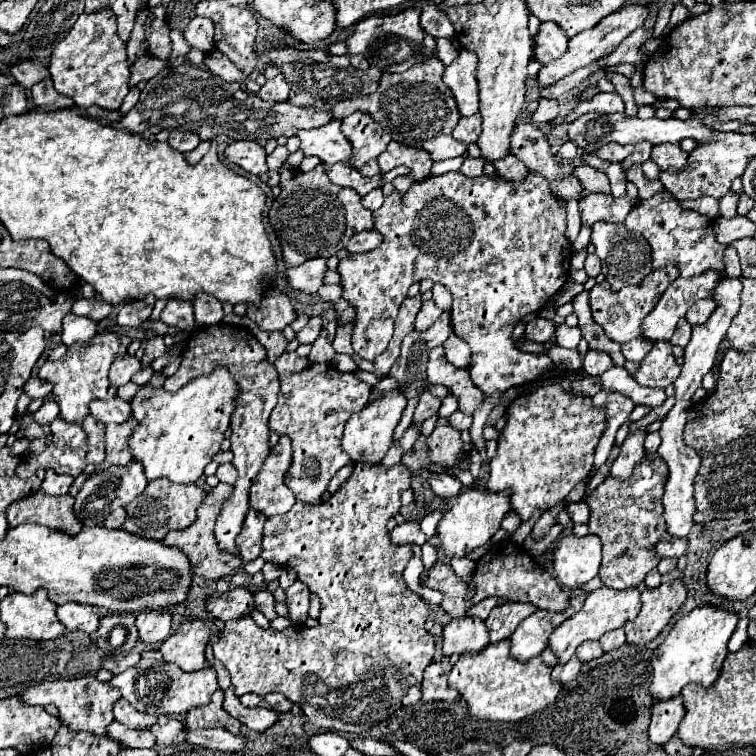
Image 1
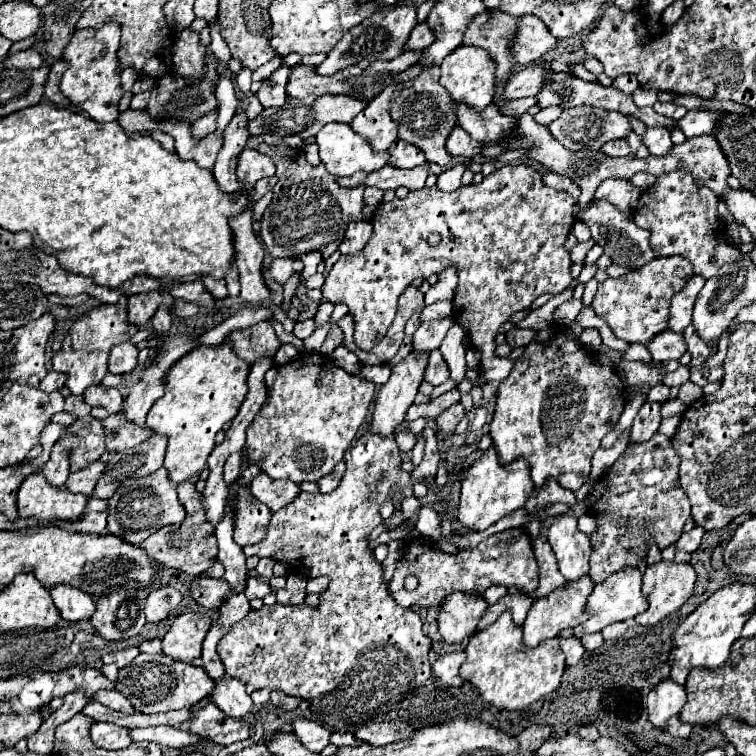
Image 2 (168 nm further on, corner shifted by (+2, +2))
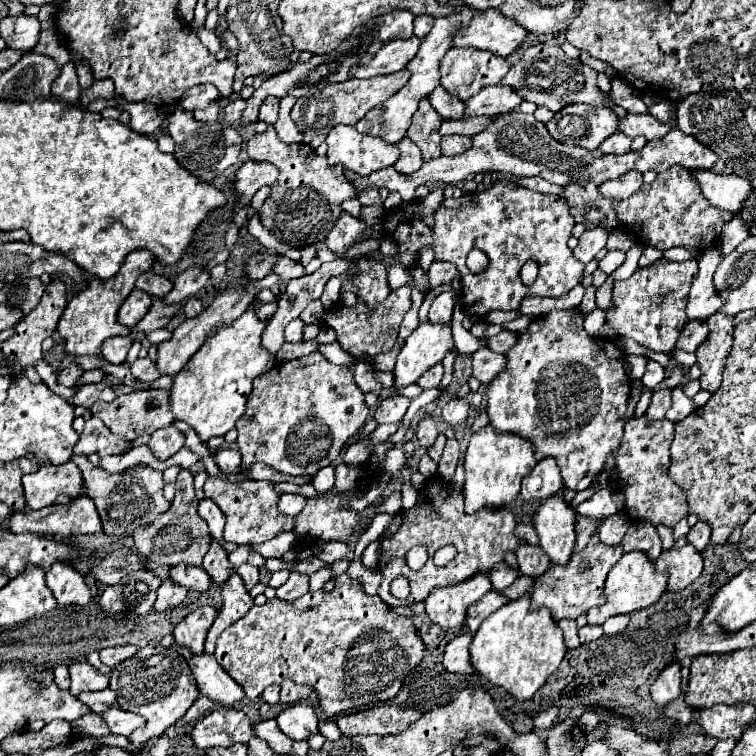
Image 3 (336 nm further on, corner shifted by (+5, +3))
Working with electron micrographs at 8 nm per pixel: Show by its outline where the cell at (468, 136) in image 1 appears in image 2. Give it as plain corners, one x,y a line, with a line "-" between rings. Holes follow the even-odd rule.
456,126
446,140
446,150
458,158
474,158
476,154
480,154
482,144
472,140
468,132
464,132
460,126

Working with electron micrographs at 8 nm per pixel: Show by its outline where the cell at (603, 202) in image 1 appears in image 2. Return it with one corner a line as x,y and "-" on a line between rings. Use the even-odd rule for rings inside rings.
610,178
610,180
604,180
598,190
596,190
596,198
598,200
608,200
612,202
618,210
622,212
634,212
636,210
636,204
638,204
638,198
642,194
642,188
634,186
628,178

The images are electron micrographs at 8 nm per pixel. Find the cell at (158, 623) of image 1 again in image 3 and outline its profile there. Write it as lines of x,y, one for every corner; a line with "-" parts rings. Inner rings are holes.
167,579
157,589
157,599
155,599
153,609
155,611
167,611
167,609
179,605
185,599
185,595
187,595
187,589
185,587
181,587
181,585
173,583
171,579

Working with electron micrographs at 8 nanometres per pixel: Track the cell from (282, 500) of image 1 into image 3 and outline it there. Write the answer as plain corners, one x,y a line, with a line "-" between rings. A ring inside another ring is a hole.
281,493
279,501
277,501
277,509
283,515
295,515
303,509
305,505
305,497
297,495
297,493

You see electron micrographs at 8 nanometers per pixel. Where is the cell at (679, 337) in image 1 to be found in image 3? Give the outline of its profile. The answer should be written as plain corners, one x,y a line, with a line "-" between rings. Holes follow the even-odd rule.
715,313
707,319
709,335
697,347
697,365
701,369
701,389
713,393
721,385
725,361
729,349
733,345
733,317
725,317
723,313

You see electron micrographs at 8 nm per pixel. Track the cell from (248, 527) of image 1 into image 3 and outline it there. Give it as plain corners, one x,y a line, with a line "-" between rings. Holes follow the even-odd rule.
209,477
203,491
205,491
205,497
211,497
227,517
223,537
229,543
257,545
257,543
263,543
263,541
277,537
279,533
293,529
293,517
285,517
285,515
277,513
277,497
281,493
275,491
273,485
269,485
267,481
247,479
241,483
229,483
223,479

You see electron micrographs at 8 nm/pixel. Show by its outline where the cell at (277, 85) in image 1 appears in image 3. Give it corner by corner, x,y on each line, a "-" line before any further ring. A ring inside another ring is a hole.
267,97
263,103
261,103
261,109
259,109
259,119
273,125
277,121
277,111
279,111
279,99
277,97

